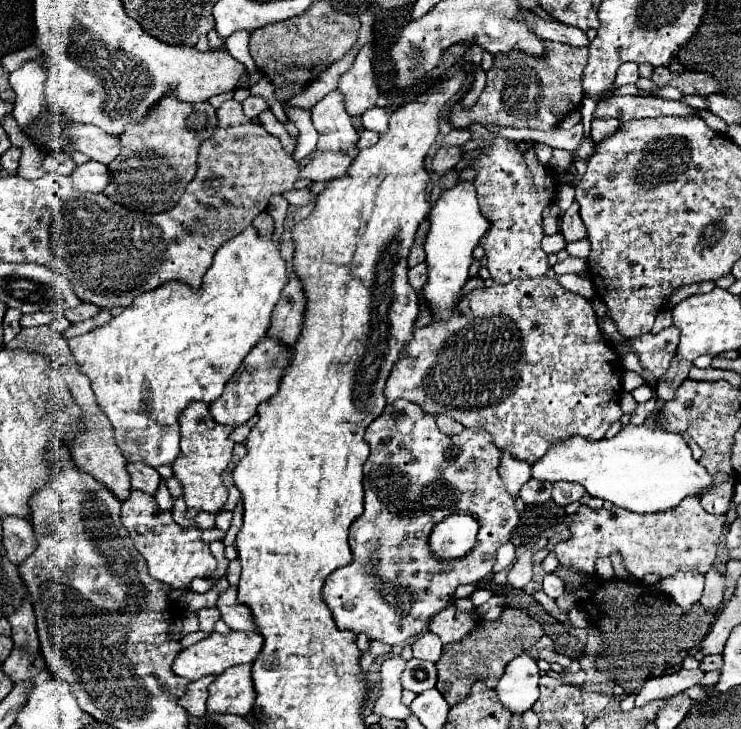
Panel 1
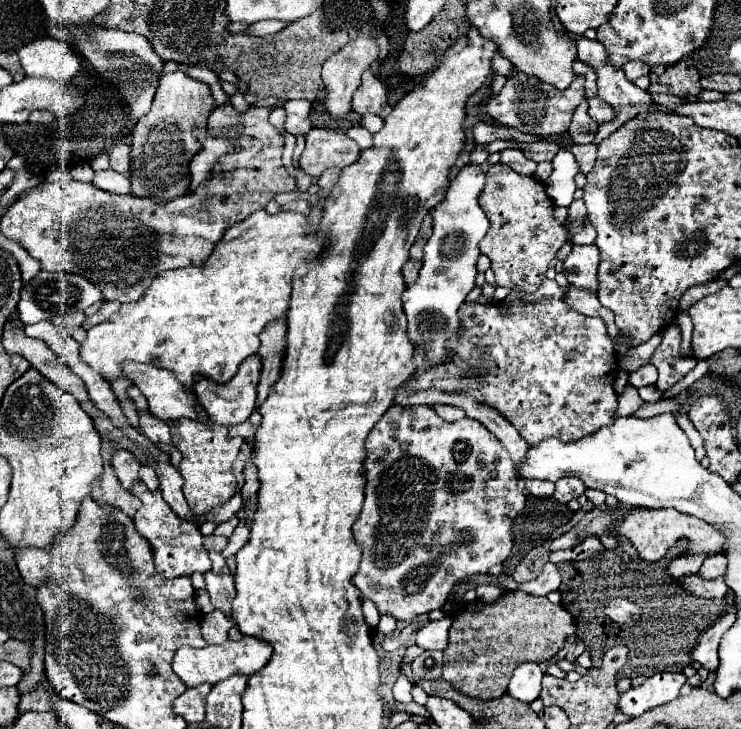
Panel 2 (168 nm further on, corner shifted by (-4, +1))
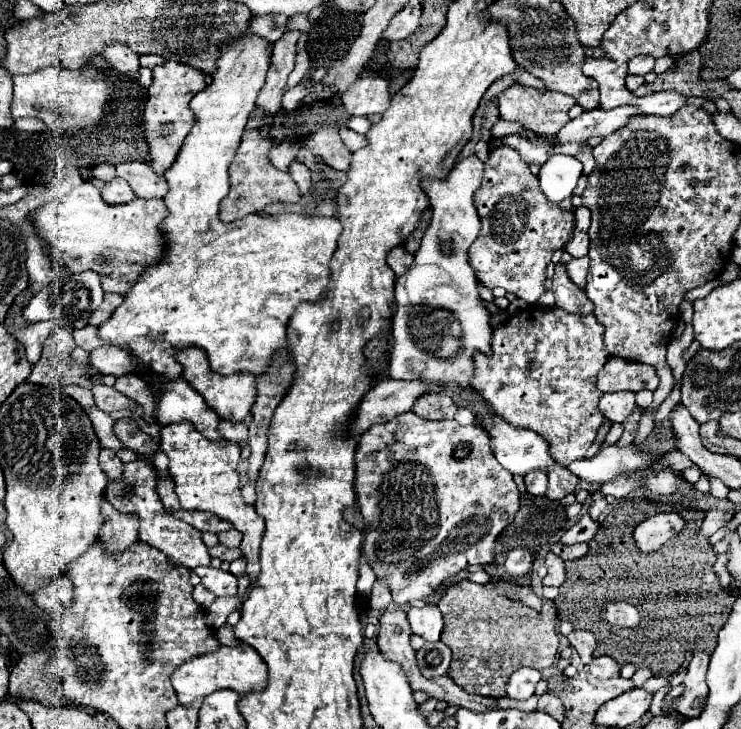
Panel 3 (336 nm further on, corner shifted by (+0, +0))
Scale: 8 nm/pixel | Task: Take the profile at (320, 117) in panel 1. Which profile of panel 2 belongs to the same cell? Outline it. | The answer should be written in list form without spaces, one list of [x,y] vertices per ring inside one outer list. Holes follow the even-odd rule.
[[[358,33],[354,41],[350,41],[346,47],[342,47],[336,55],[332,55],[324,67],[322,67],[322,81],[326,85],[326,101],[324,107],[334,119],[344,119],[352,111],[352,95],[356,87],[360,85],[362,73],[370,67],[370,63],[378,57],[378,47],[376,47],[376,37],[368,37]]]

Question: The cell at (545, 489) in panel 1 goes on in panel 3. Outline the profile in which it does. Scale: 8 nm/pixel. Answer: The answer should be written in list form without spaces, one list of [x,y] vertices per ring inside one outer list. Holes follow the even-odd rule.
[[[534,470],[534,472],[528,472],[524,476],[526,480],[526,490],[534,496],[544,496],[546,494],[546,488],[548,488],[548,476],[546,472],[542,470]]]

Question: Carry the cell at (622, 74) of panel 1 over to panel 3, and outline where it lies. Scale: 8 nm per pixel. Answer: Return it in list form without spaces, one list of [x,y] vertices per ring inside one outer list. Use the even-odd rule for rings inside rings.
[[[636,56],[636,58],[632,58],[632,60],[628,62],[628,72],[630,72],[630,74],[640,74],[640,76],[644,76],[644,74],[652,72],[654,62],[656,62],[656,58]]]

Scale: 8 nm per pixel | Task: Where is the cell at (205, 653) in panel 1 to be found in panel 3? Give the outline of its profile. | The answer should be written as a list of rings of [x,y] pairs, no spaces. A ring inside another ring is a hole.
[[[238,644],[234,648],[220,646],[214,654],[204,654],[204,656],[188,660],[174,672],[172,686],[178,694],[178,702],[190,706],[196,698],[204,698],[204,696],[208,696],[216,690],[224,690],[224,688],[234,690],[240,696],[244,696],[248,692],[262,692],[262,688],[266,688],[266,680],[268,680],[266,662],[248,644]]]

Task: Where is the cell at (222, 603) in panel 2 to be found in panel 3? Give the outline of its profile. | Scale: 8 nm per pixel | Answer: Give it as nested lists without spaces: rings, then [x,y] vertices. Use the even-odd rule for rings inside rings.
[[[198,566],[194,572],[200,576],[202,584],[216,596],[236,596],[238,582],[230,572],[224,572],[220,568],[212,566]]]

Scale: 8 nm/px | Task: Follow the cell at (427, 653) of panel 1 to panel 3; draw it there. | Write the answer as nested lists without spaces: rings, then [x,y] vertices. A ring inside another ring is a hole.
[[[426,604],[424,608],[410,608],[408,622],[414,634],[422,636],[426,642],[438,642],[442,632],[442,614],[436,604]]]

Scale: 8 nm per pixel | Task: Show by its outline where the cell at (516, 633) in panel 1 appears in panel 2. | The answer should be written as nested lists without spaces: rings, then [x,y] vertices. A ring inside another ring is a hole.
[[[524,591],[504,593],[496,603],[470,603],[456,615],[450,627],[450,641],[444,649],[442,679],[462,695],[476,699],[496,699],[506,693],[512,671],[522,661],[548,661],[566,643],[566,637],[576,635],[572,615],[550,603],[546,597],[534,597]]]

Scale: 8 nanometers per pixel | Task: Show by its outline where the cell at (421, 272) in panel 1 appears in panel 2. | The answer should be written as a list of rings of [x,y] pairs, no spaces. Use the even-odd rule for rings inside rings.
[[[408,261],[402,269],[402,275],[404,275],[404,281],[406,285],[412,285],[416,279],[418,279],[418,271],[422,269],[422,263],[420,261]]]

